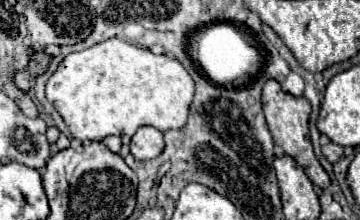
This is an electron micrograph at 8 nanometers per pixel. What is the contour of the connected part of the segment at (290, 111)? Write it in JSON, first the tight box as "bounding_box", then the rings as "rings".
{"bounding_box":[262,81,330,189],"rings":[[[266,81],[264,89],[262,89],[262,105],[264,105],[264,115],[266,115],[266,123],[268,129],[274,137],[274,143],[286,153],[290,155],[294,161],[298,161],[298,165],[304,167],[306,175],[310,177],[310,181],[318,187],[318,189],[328,189],[330,185],[330,177],[324,171],[324,167],[320,165],[320,161],[314,155],[312,143],[310,143],[310,129],[308,129],[308,119],[312,113],[310,103],[304,97],[292,97],[288,93],[284,93],[278,85],[278,81]]]}

